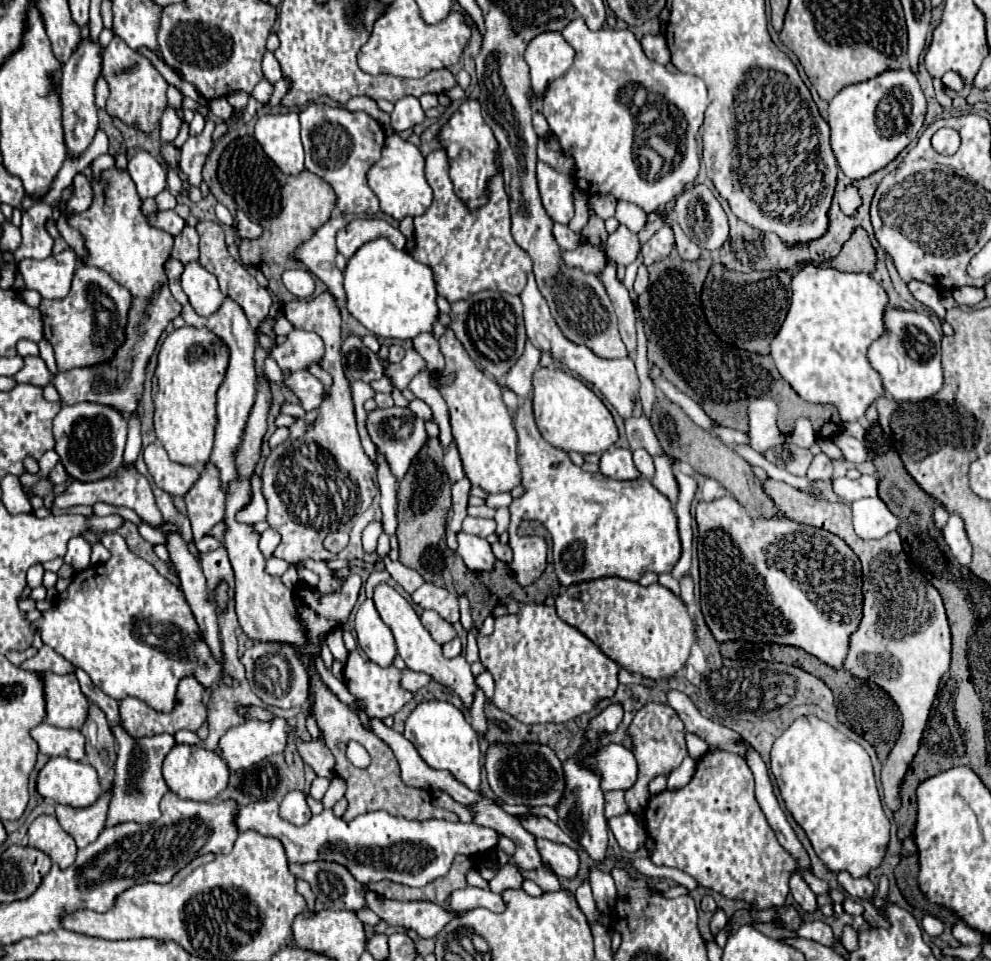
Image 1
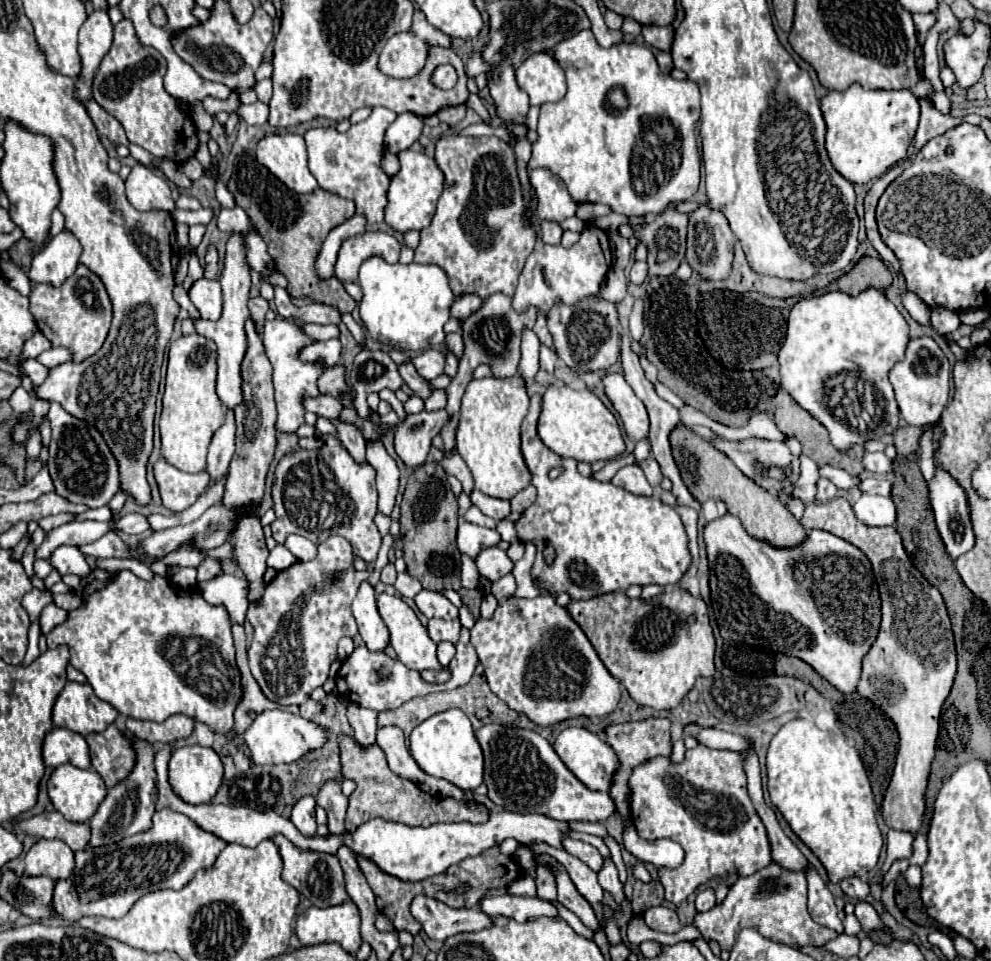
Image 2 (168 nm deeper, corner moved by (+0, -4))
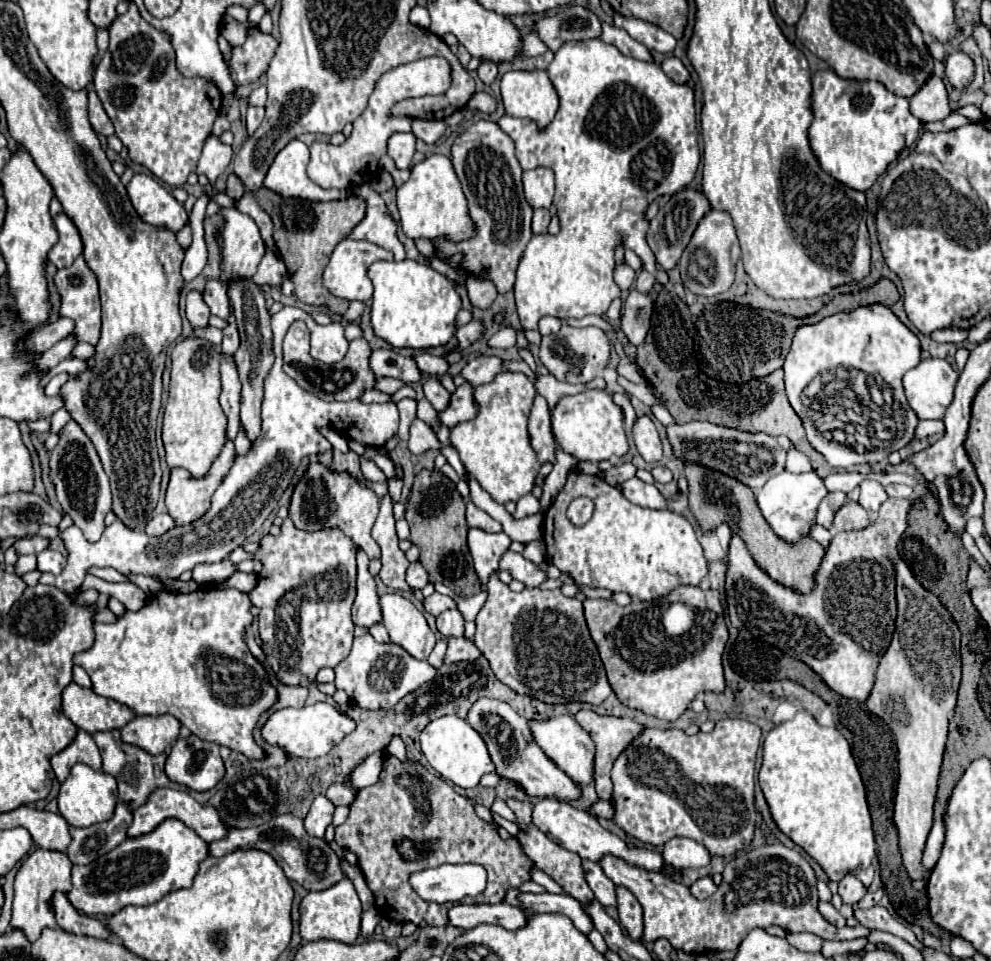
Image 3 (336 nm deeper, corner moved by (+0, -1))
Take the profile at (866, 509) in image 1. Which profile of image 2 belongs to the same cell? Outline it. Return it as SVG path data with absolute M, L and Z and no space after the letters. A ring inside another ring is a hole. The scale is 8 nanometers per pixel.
M863 493L861 499L853 505L853 511L861 523L867 527L885 527L895 525L895 505L891 497Z

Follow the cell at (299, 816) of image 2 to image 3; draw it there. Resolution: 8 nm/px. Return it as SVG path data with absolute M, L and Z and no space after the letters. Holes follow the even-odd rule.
M317 796L313 800L313 806L305 818L305 828L311 836L317 836L317 838L323 838L325 836L325 830L327 826L331 824L333 820L333 812L335 812L335 806L333 802L327 798L327 796Z

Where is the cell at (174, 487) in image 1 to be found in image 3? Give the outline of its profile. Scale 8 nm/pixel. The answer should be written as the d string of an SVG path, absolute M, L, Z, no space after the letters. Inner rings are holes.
M227 440L221 454L217 456L217 460L213 462L211 470L207 472L207 476L203 478L193 478L187 470L183 468L173 468L171 470L171 480L169 480L169 488L167 488L167 496L165 496L165 504L167 504L167 510L169 514L173 516L173 520L177 522L177 526L185 526L185 524L191 524L195 520L199 520L211 506L211 496L213 492L217 490L217 486L221 484L221 480L227 476L227 472L231 470L235 462L235 446L233 446L233 440Z

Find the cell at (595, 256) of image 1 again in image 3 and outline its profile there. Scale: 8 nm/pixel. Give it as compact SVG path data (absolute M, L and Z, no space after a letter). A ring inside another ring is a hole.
M581 40L563 44L563 48L555 52L547 74L559 96L559 110L545 132L539 132L535 122L527 118L503 115L497 122L513 139L515 156L521 168L547 166L555 172L557 180L555 206L559 234L533 236L517 268L515 302L521 326L529 330L535 330L539 318L546 315L560 319L583 318L587 314L603 316L611 300L619 298L619 286L613 282L613 252L619 244L641 256L643 269L652 273L656 282L662 286L667 284L667 272L657 270L656 258L645 240L649 228L645 210L657 196L671 194L667 190L685 188L693 180L701 158L697 146L693 90L667 78L659 64L623 56L615 46L605 44L603 40Z

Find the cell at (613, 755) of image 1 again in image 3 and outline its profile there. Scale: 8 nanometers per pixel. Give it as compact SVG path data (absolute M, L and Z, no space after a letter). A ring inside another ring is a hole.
M555 716L549 720L529 720L529 728L533 732L533 740L537 746L555 762L559 770L563 770L573 782L577 784L589 784L593 780L593 768L591 760L595 756L595 748L591 744L591 738L579 724L575 724L573 716Z

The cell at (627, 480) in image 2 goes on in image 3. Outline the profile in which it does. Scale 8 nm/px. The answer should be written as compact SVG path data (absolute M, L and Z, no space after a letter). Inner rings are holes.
M631 478L627 482L621 484L621 492L625 494L625 498L637 506L643 508L651 508L651 510L663 510L669 508L667 498L657 490L655 484L645 484L639 478Z

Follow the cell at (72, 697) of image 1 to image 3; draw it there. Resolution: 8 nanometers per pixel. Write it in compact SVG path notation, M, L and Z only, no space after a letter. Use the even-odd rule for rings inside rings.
M71 682L63 692L63 712L79 730L89 734L115 728L119 730L135 718L135 712L125 704L103 698L75 682Z

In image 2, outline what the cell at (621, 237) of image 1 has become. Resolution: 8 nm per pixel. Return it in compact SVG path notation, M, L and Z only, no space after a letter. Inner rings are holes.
M635 261L631 271L629 271L629 279L639 285L639 283L645 281L645 277L647 277L647 263L645 261Z

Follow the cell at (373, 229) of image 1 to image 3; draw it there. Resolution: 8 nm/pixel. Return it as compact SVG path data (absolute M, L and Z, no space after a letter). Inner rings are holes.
M345 238L337 244L337 248L331 254L331 260L323 272L323 284L337 298L345 298L349 302L353 300L367 302L373 296L373 284L363 284L363 280L367 280L367 270L377 260L393 260L393 252L377 244L371 244L371 242L359 242L359 240Z

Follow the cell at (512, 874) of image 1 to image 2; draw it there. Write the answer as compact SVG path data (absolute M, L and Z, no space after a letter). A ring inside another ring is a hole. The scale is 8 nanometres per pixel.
M521 875L519 879L515 879L507 885L507 893L521 895L521 897L533 897L535 895L535 881L529 875Z

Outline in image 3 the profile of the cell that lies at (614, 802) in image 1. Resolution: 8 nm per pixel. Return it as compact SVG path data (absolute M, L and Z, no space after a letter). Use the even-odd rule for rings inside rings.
M479 698L473 702L473 706L467 712L465 718L485 740L491 760L497 766L497 772L503 778L509 778L513 782L523 784L529 796L547 796L547 798L559 798L559 800L577 800L581 790L579 786L543 756L543 750L535 744L531 730L527 728L527 720L519 716L507 702L491 700L491 698Z

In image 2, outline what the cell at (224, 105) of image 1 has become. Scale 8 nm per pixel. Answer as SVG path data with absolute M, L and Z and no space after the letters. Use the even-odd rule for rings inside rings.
M257 101L253 105L239 105L235 113L251 125L263 125L269 119L269 105L263 101Z

